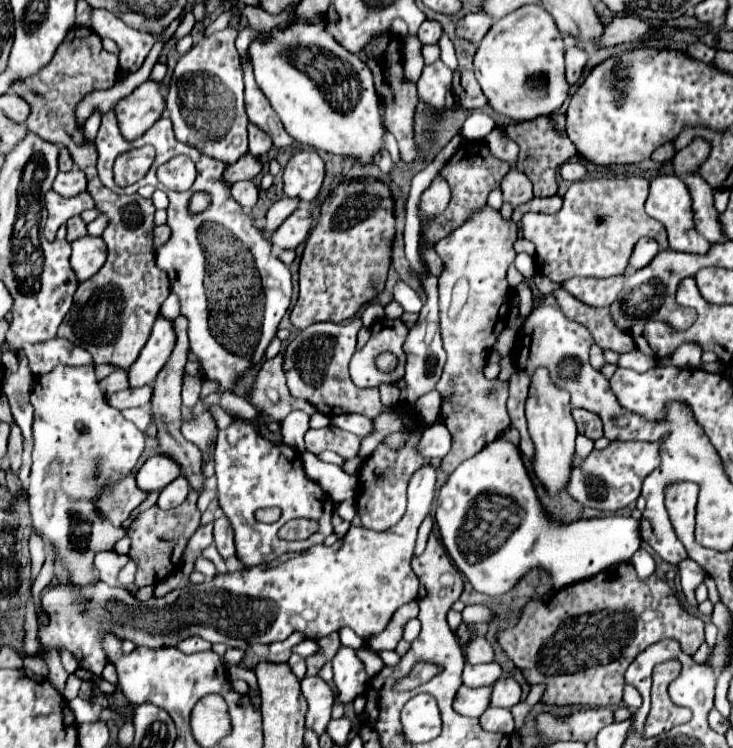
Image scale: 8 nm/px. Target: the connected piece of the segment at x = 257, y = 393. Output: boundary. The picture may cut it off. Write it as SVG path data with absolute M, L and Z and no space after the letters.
M292 337L284 341L281 353L275 359L267 359L261 365L261 371L257 375L255 389L251 395L251 403L261 411L261 415L271 417L273 421L283 421L295 409L301 409L307 415L315 413L313 405L309 405L305 399L295 399L285 385L283 356L291 339Z

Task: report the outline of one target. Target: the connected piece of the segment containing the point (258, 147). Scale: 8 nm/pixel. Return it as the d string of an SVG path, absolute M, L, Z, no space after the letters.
M249 123L247 129L249 129L249 153L253 157L261 157L261 155L269 153L269 149L273 147L271 137L263 129L253 125L253 123Z

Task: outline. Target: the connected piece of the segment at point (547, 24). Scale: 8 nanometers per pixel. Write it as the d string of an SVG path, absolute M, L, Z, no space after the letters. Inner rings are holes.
M523 5L517 11L497 19L475 53L475 77L489 99L489 105L515 121L529 121L541 115L555 113L569 95L565 76L565 45L563 37L547 15L537 5ZM541 75L543 85L531 87L531 77Z

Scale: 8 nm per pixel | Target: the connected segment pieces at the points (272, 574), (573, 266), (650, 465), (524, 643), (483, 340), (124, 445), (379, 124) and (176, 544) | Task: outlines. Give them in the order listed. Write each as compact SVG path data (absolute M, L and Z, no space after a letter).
M427 463L425 467L421 467L421 471L417 471L417 475L413 475L407 491L407 497L409 497L407 511L403 519L393 527L389 527L387 531L351 527L349 535L345 535L345 539L337 541L331 547L315 545L307 551L285 553L269 565L265 563L251 569L217 575L211 583L187 585L185 589L175 589L161 599L151 597L149 603L139 603L125 589L119 589L119 587L111 589L107 583L97 583L85 591L65 591L65 587L47 589L43 595L43 605L51 613L51 623L49 627L39 629L39 641L47 649L59 651L61 647L65 647L75 655L75 659L79 661L79 667L91 669L97 675L101 675L107 663L105 653L101 651L101 631L113 631L121 635L121 639L131 639L135 645L147 645L153 649L175 647L177 641L189 635L201 635L211 643L225 643L225 645L243 649L251 643L269 645L273 641L285 641L295 631L303 631L309 639L319 639L341 627L351 627L361 639L367 641L371 635L377 635L387 627L389 619L401 605L417 599L419 579L411 569L411 557L415 549L417 529L425 519L425 515L431 511L435 475L437 475L437 469L431 463Z
M639 175L581 179L571 183L559 213L525 213L523 237L535 243L539 253L539 271L551 281L563 283L571 277L613 277L623 275L635 243L641 237L653 237L661 249L667 249L667 231L645 213L649 181Z
M611 441L605 449L593 449L587 457L575 453L571 477L565 491L583 507L593 507L599 511L617 511L635 501L641 493L643 479L657 467L659 455L655 443L637 441Z
M629 561L617 563L591 579L563 587L549 601L529 601L519 623L513 629L497 631L495 637L507 657L521 669L531 687L537 683L545 685L541 703L557 707L621 705L625 671L641 651L661 639L675 639L679 641L683 653L693 655L693 649L697 649L705 641L703 621L681 607L671 587L659 575L639 579L635 567Z
M483 205L481 209L473 211L465 225L457 227L451 235L441 239L435 245L437 255L443 261L443 271L439 275L439 317L441 317L441 339L447 353L447 361L443 367L443 375L437 381L437 391L441 393L441 417L453 437L451 451L441 461L441 471L451 475L465 459L481 451L487 443L495 441L509 425L507 415L507 397L509 397L509 381L501 379L485 379L483 367L487 363L487 355L495 345L499 333L503 331L509 315L509 301L511 301L511 285L507 283L507 267L515 259L513 243L517 241L517 223L511 219L503 219L499 209Z
M61 365L47 375L39 375L31 391L31 405L35 407L33 417L35 443L33 443L33 467L29 485L29 509L33 517L33 529L57 553L67 583L75 587L93 585L99 581L93 573L95 555L101 551L113 551L115 543L125 537L125 529L115 527L113 523L109 523L109 519L103 519L95 503L111 483L117 483L131 473L131 469L135 467L137 459L145 449L145 435L131 421L127 421L121 415L121 411L107 405L105 395L97 385L93 367Z
M321 17L311 21L297 19L273 29L267 41L253 41L251 63L259 89L271 101L271 107L281 117L281 123L295 141L319 151L351 157L361 165L369 165L381 153L381 149L385 149L385 127L379 115L379 97L375 93L373 75L357 55L349 53L325 31Z
M191 491L187 499L175 509L163 511L157 505L153 505L133 519L131 527L127 529L127 537L131 539L129 559L137 565L135 583L133 583L137 589L147 585L157 585L159 581L163 581L165 577L177 571L189 535L193 535L193 531L201 525L201 511L197 509L197 499L199 493Z

